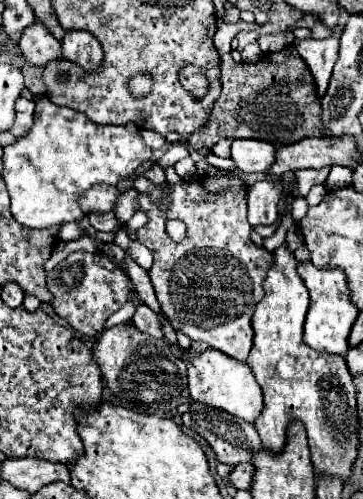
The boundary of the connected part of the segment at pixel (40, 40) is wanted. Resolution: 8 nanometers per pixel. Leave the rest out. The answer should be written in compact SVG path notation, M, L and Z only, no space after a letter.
M39 21L23 31L19 47L27 61L31 61L33 65L47 65L51 59L61 57L61 43Z

